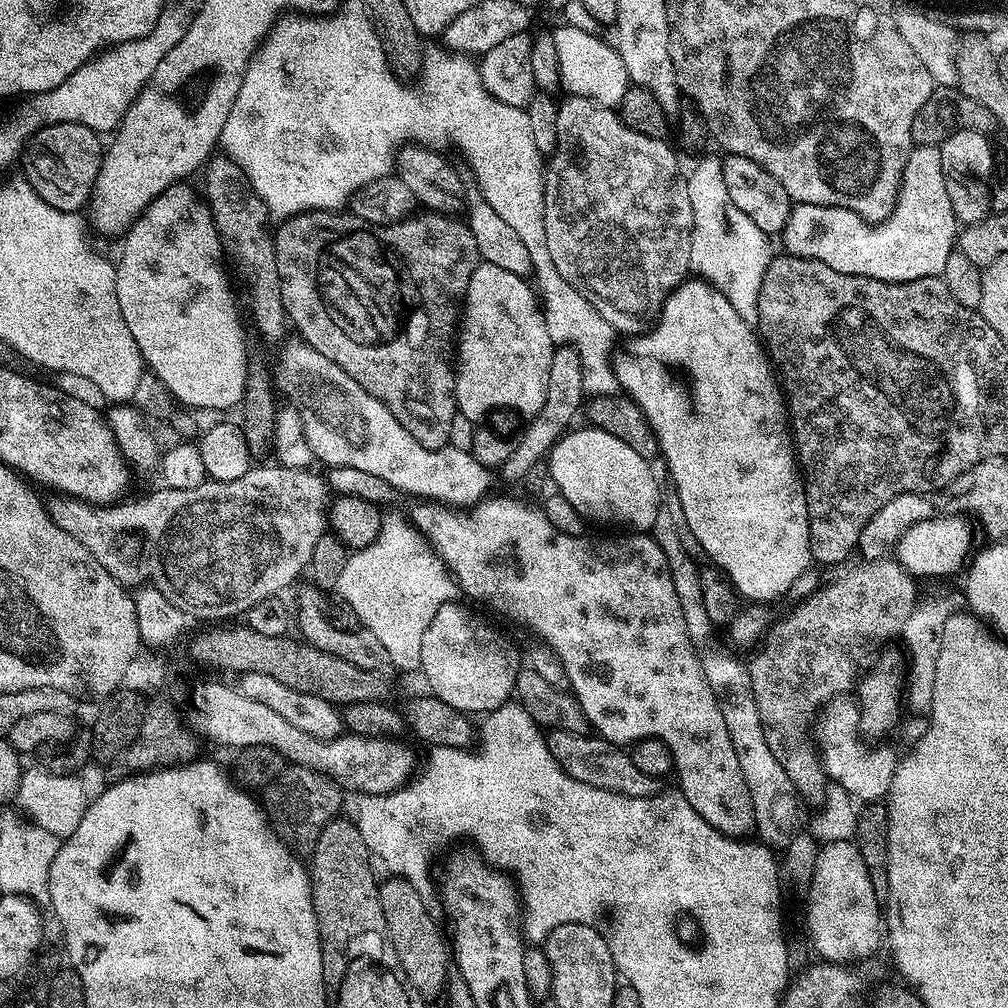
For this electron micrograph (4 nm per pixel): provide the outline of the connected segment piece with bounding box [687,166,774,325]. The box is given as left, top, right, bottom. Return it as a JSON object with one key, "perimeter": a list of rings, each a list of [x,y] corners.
{"perimeter":[[[719,166],[696,168],[687,177],[690,206],[694,210],[694,226],[690,242],[691,271],[699,279],[717,288],[734,306],[738,318],[747,324],[756,324],[758,290],[762,290],[762,274],[766,274],[773,249],[768,249],[769,237],[764,235],[730,199],[726,182]]]}

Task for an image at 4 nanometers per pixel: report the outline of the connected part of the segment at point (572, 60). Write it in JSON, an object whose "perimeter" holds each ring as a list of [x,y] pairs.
{"perimeter":[[[568,25],[553,29],[552,37],[558,51],[560,83],[567,95],[586,97],[600,105],[617,107],[622,94],[630,86],[620,53],[613,45],[600,40],[599,35],[577,30]]]}

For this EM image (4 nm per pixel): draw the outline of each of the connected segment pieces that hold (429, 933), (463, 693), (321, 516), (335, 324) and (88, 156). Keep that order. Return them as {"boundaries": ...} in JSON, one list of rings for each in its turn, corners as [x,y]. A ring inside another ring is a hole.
{"boundaries":[[[[392,876],[380,884],[380,901],[382,914],[386,914],[386,926],[390,934],[390,942],[394,942],[394,954],[398,954],[398,962],[402,962],[402,970],[410,978],[410,986],[418,990],[418,994],[426,1002],[436,1000],[445,995],[450,984],[448,962],[450,966],[450,944],[444,941],[432,912],[423,895],[400,876]]],[[[449,602],[441,606],[438,614],[434,614],[434,622],[430,622],[430,626],[426,626],[426,634],[422,634],[422,658],[420,659],[419,671],[424,672],[424,676],[428,679],[431,695],[442,698],[442,702],[446,702],[449,706],[454,706],[459,712],[465,714],[473,714],[472,712],[480,712],[479,714],[487,714],[493,712],[496,708],[505,707],[513,699],[516,690],[516,679],[522,667],[520,661],[520,652],[499,632],[496,628],[491,628],[482,617],[476,612],[471,612],[466,605],[461,602]]],[[[252,466],[248,473],[243,474],[242,478],[236,478],[234,481],[218,481],[209,479],[207,482],[199,484],[197,488],[190,490],[174,490],[163,486],[157,487],[157,492],[152,492],[149,496],[140,496],[137,500],[132,500],[129,504],[125,502],[117,502],[107,506],[97,506],[88,504],[84,500],[74,500],[70,496],[63,494],[53,495],[47,501],[46,507],[48,513],[54,518],[54,522],[58,526],[62,526],[62,530],[66,530],[66,534],[70,534],[70,538],[78,538],[78,542],[82,542],[82,546],[86,546],[86,550],[90,550],[90,554],[94,554],[94,558],[98,558],[98,562],[102,562],[102,566],[115,576],[121,584],[131,585],[131,580],[140,580],[144,576],[144,564],[148,567],[148,576],[151,587],[157,588],[166,599],[174,602],[174,606],[178,606],[178,610],[187,612],[189,617],[200,620],[224,620],[227,616],[236,616],[239,614],[247,614],[250,609],[258,602],[262,602],[271,596],[280,596],[283,588],[288,588],[295,582],[299,576],[305,575],[308,563],[310,562],[310,554],[314,554],[314,546],[318,542],[318,538],[322,538],[322,534],[328,528],[328,510],[330,507],[330,489],[325,484],[325,477],[318,474],[315,476],[312,470],[308,468],[287,468],[274,466],[274,468],[264,468],[268,466]]],[[[348,210],[300,212],[296,216],[291,216],[289,220],[283,221],[277,227],[280,229],[275,229],[274,232],[278,282],[282,290],[284,313],[288,315],[291,327],[295,331],[296,328],[300,331],[299,339],[303,343],[308,344],[318,354],[330,358],[330,362],[334,362],[342,370],[346,370],[346,374],[350,374],[350,378],[354,378],[354,382],[358,382],[358,386],[362,386],[366,394],[378,398],[378,402],[382,402],[382,406],[386,406],[386,410],[390,410],[390,414],[394,414],[394,418],[402,422],[402,426],[406,426],[406,430],[410,430],[410,434],[414,434],[414,438],[418,438],[422,446],[447,448],[449,447],[450,422],[454,422],[458,411],[454,367],[454,341],[458,336],[458,317],[462,312],[463,298],[468,293],[470,278],[474,278],[474,270],[482,263],[482,259],[474,234],[463,219],[439,214],[420,215],[409,217],[397,224],[366,222]]],[[[48,124],[40,129],[26,145],[28,172],[26,179],[32,188],[50,206],[63,212],[81,211],[80,207],[92,200],[92,187],[96,185],[102,159],[101,137],[81,124]]]]}

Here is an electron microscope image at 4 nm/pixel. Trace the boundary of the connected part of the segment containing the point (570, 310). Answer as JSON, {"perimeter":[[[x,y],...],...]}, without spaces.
{"perimeter":[[[546,222],[540,224],[540,250],[530,252],[532,271],[534,275],[534,288],[542,305],[546,330],[550,330],[550,338],[557,345],[573,348],[582,362],[582,386],[589,397],[615,397],[618,392],[614,355],[612,344],[616,338],[615,329],[610,322],[594,310],[591,299],[585,296],[562,274],[558,274],[554,261],[550,259],[550,250],[546,246]]]}

